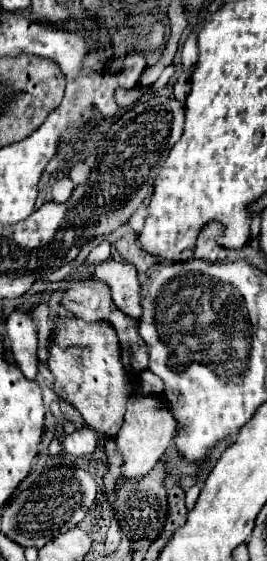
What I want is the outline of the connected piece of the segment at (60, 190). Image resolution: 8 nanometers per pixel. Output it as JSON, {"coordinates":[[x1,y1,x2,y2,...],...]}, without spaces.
{"coordinates":[[61,176,55,180,53,188,51,188,51,194,53,194,53,200,55,202,65,202,65,200,71,197,74,190,74,184,70,177]]}

